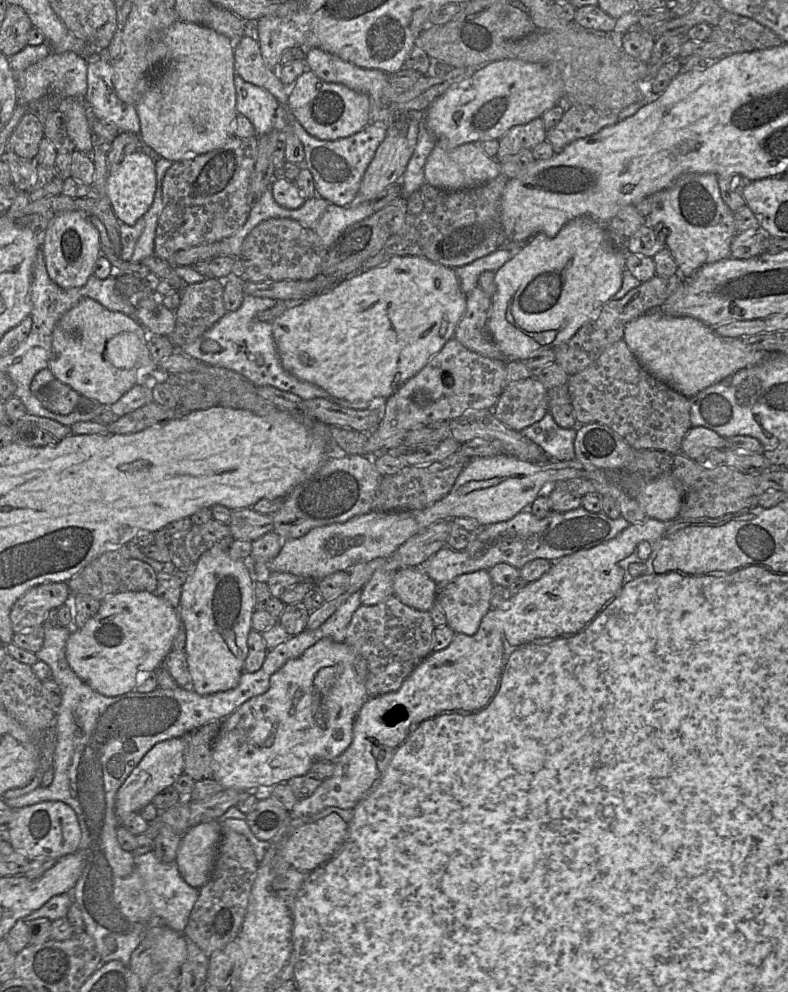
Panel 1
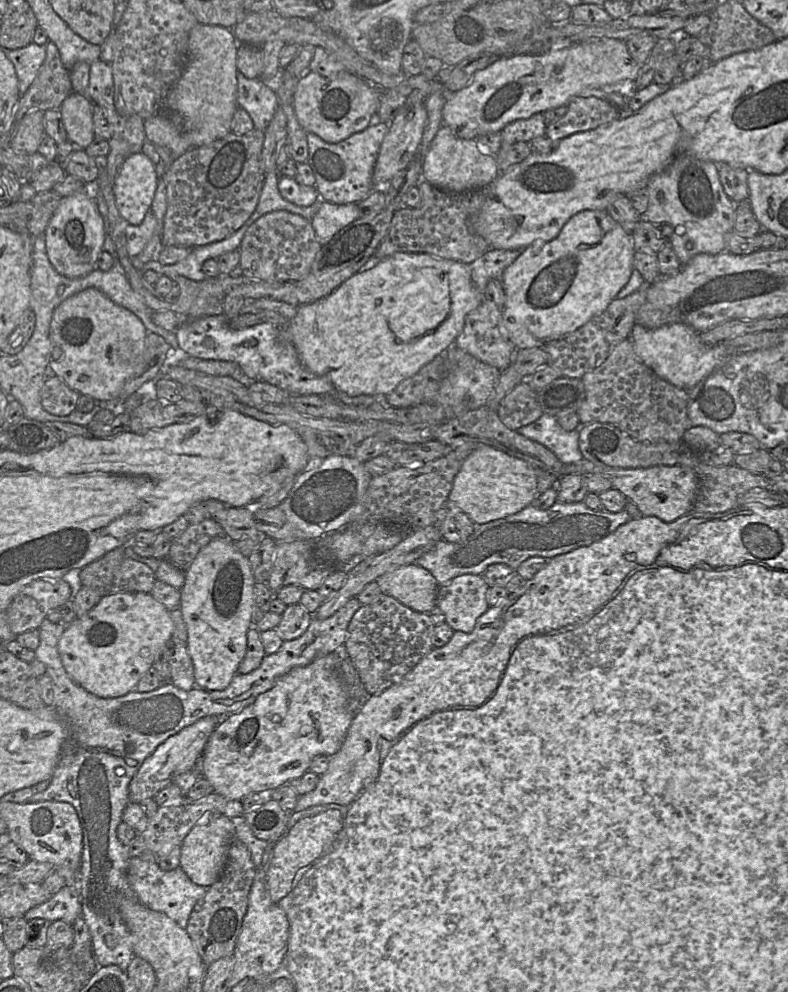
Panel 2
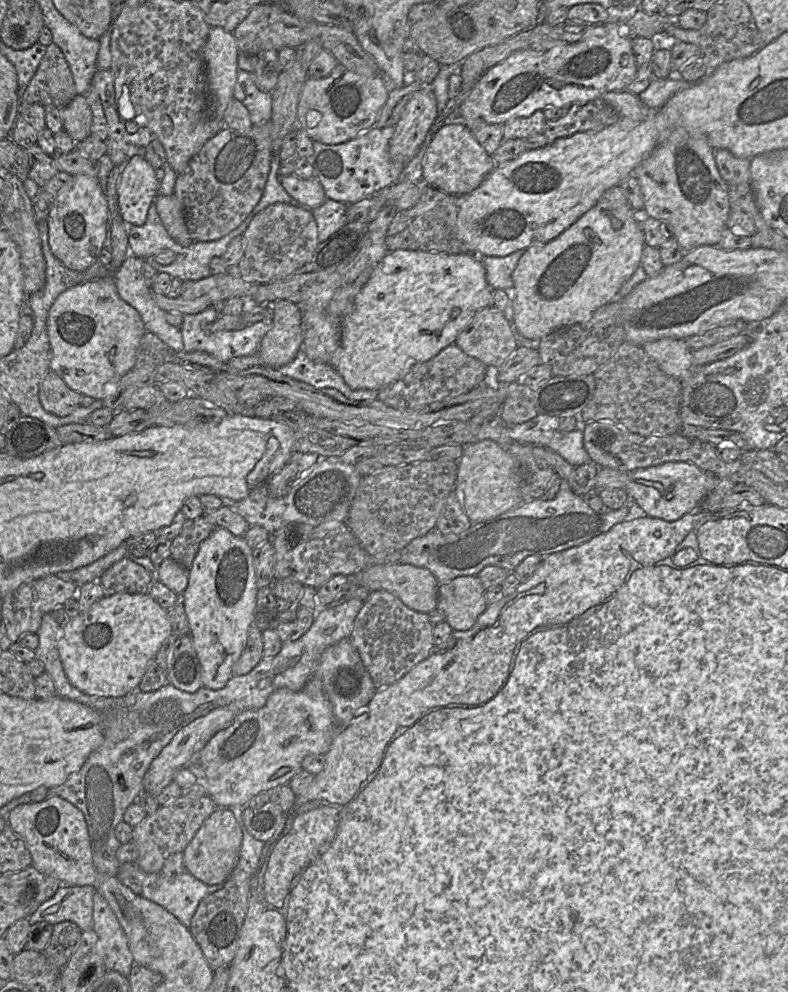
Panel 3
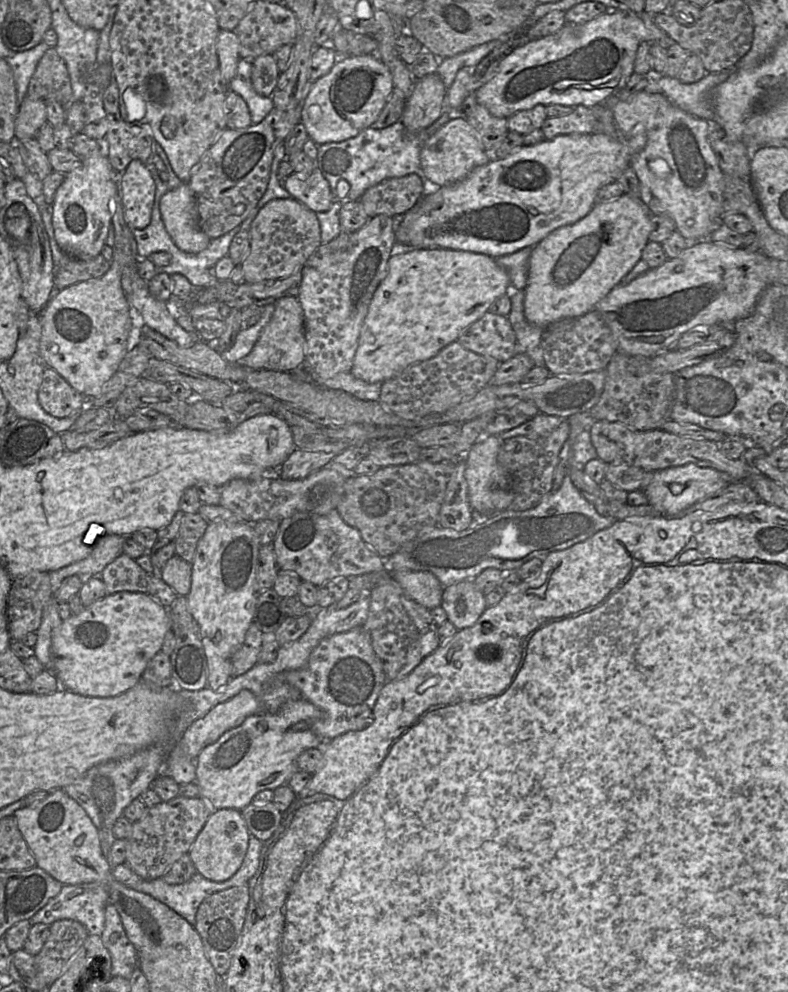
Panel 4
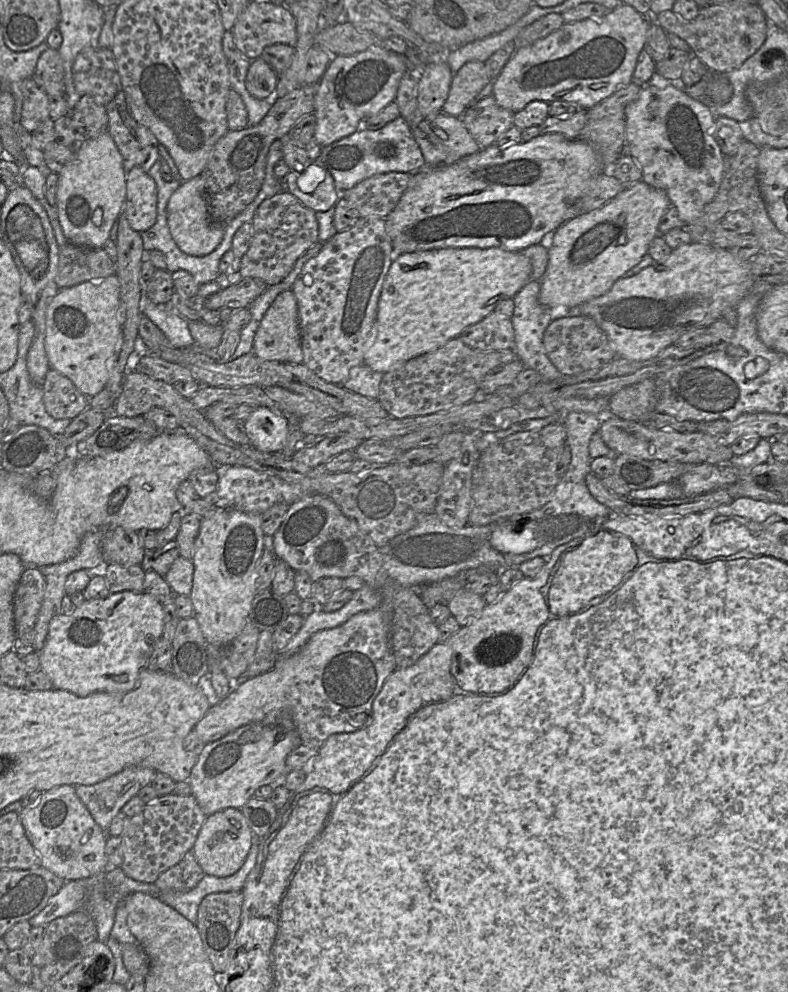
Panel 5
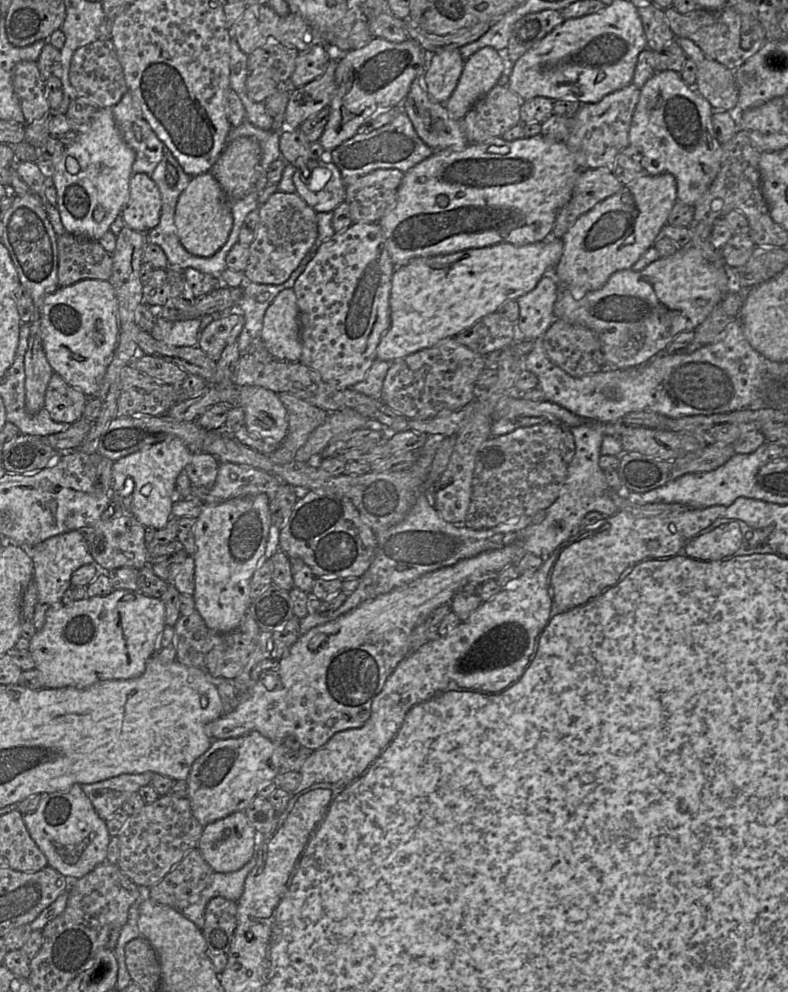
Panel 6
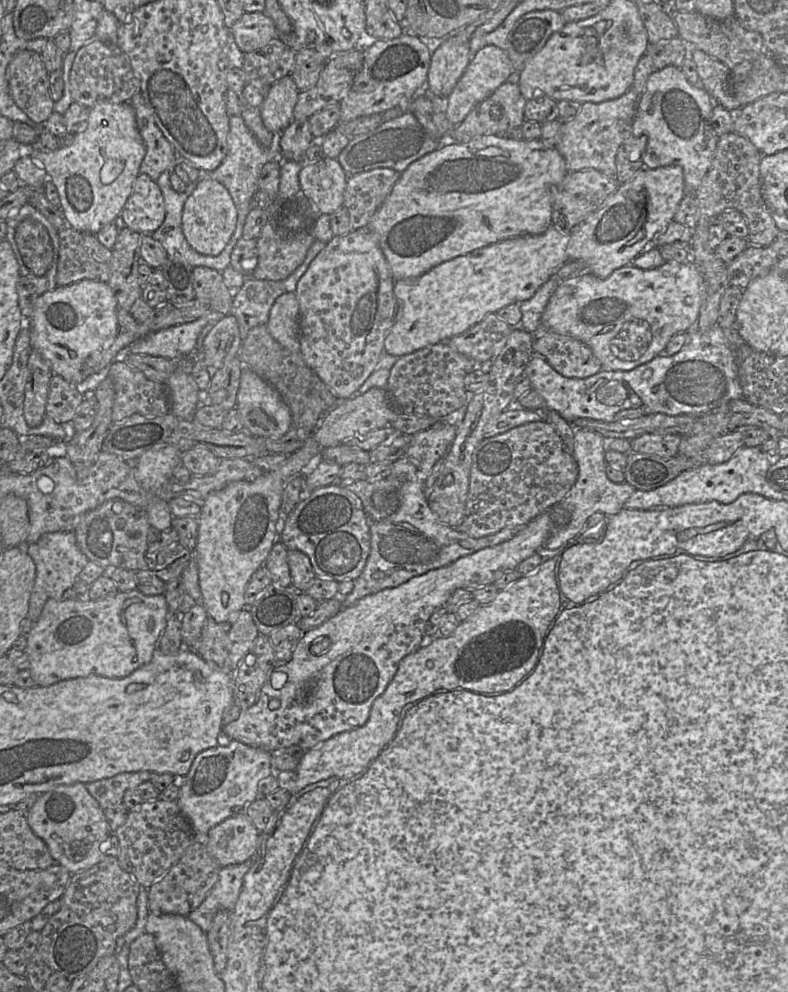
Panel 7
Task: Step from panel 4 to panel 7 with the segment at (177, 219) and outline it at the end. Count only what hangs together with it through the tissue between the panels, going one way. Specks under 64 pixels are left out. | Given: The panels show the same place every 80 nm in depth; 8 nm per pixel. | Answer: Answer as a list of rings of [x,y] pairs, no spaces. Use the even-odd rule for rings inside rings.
[[[201,179],[187,198],[182,213],[182,230],[188,243],[197,252],[216,256],[230,241],[237,223],[237,209],[229,191],[219,181]]]

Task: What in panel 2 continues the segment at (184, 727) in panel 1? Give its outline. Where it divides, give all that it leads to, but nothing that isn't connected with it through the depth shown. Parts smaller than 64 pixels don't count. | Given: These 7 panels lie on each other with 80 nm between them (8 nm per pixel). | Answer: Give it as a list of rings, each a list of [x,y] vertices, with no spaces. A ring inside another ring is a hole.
[[[353,597],[333,615],[324,620],[313,616],[307,630],[300,637],[283,641],[277,652],[264,656],[257,669],[247,674],[237,673],[230,685],[224,690],[208,691],[196,686],[191,690],[183,690],[171,682],[167,682],[150,692],[131,691],[116,698],[98,697],[82,688],[68,675],[58,652],[58,642],[66,625],[52,623],[48,618],[42,621],[39,627],[40,643],[35,650],[35,656],[36,660],[46,666],[46,674],[54,683],[54,708],[66,725],[67,739],[63,744],[50,785],[43,792],[33,794],[29,799],[29,803],[40,801],[68,802],[77,812],[83,833],[83,851],[76,881],[69,884],[74,884],[78,889],[82,904],[82,917],[89,928],[93,954],[99,967],[116,965],[126,972],[134,956],[134,938],[114,905],[114,895],[125,894],[126,896],[135,897],[128,880],[130,860],[128,849],[118,839],[117,828],[122,822],[124,809],[130,803],[130,782],[142,763],[160,744],[183,728],[206,716],[227,717],[238,713],[254,703],[260,694],[270,690],[278,678],[287,674],[293,668],[307,666],[319,657],[341,651],[346,640],[348,624],[361,605],[358,599]],[[107,934],[114,936],[116,940],[114,948],[109,948],[105,944],[104,938]]]

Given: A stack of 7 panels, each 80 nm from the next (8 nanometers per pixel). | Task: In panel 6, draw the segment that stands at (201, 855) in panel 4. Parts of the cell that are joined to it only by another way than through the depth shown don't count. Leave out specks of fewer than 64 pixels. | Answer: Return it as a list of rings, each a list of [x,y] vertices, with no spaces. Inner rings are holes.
[[[237,811],[205,826],[197,848],[215,872],[229,873],[241,869],[250,861],[257,844],[257,831],[245,812]]]

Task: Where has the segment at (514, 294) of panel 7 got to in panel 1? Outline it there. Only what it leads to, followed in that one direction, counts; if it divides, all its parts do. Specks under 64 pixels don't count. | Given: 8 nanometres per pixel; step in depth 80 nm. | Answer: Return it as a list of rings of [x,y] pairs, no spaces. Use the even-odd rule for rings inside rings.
[[[393,256],[378,267],[362,269],[321,294],[290,303],[286,311],[271,322],[284,369],[350,402],[371,402],[393,395],[454,337],[467,304],[454,268],[417,256]]]

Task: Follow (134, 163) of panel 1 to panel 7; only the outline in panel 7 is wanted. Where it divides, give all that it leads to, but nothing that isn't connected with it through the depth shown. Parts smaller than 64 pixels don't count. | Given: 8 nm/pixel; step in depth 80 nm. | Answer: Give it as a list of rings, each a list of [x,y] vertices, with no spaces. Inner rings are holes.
[[[140,173],[121,211],[127,227],[140,234],[152,234],[163,223],[165,212],[159,186],[147,174]]]

